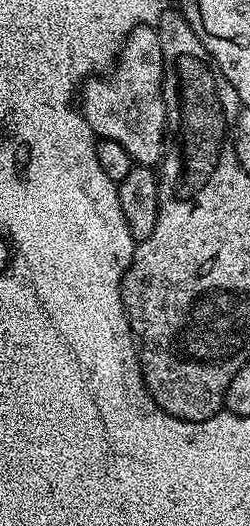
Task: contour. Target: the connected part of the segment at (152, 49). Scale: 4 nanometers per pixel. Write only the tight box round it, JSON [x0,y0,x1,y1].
[80,27,166,165]

